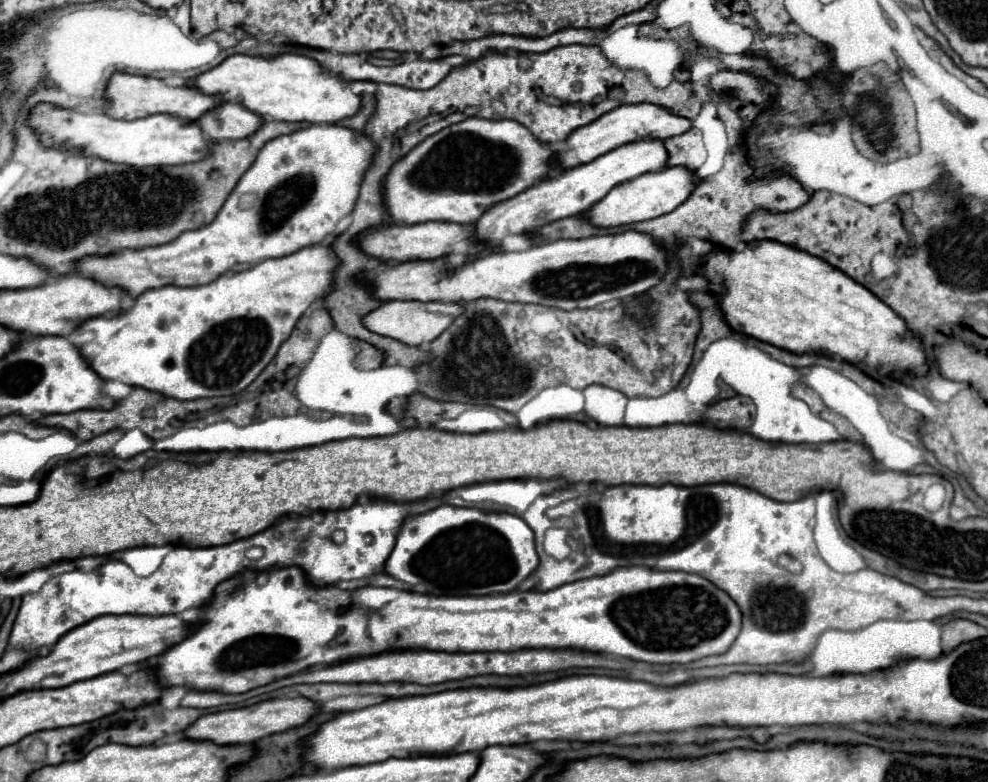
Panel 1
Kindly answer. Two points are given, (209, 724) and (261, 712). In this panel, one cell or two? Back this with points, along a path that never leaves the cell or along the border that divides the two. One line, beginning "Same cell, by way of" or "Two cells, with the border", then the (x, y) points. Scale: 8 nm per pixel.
Same cell, by way of (221, 719)

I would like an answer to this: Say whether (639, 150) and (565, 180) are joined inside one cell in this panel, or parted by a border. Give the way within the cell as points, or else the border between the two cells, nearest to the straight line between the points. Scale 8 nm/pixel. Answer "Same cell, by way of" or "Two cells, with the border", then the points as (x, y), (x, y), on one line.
Same cell, by way of (603, 167)

